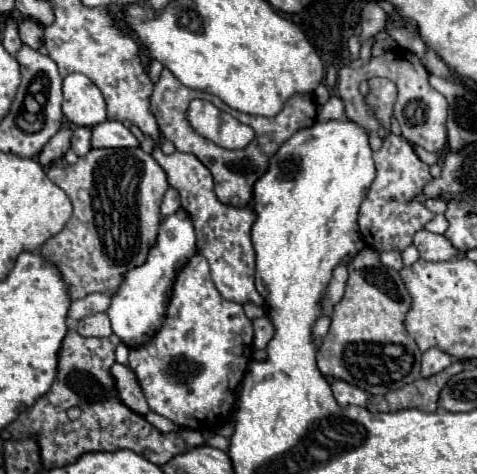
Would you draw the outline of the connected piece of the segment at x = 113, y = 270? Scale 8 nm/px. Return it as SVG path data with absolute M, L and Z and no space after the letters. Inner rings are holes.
M103 148L91 150L75 164L51 164L47 176L71 198L73 216L59 234L51 236L41 246L41 254L59 266L73 300L93 292L113 296L123 276L131 268L141 266L147 260L147 252L155 246L161 224L159 206L169 188L163 168L141 148ZM129 158L131 172L117 168L119 160L129 162Z

